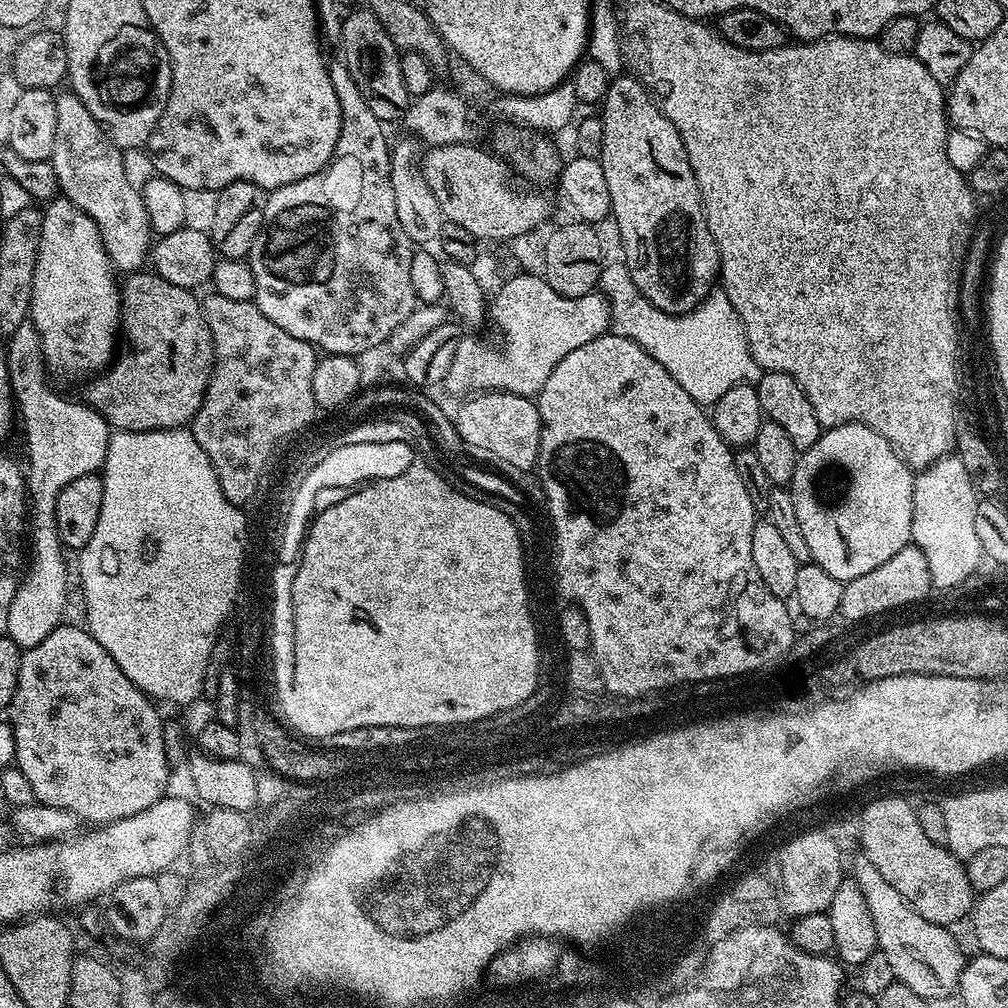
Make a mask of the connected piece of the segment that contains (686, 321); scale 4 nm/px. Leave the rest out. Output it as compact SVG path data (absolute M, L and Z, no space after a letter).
M622 262L605 263L598 288L608 300L611 331L638 342L658 366L666 366L666 374L670 374L694 402L711 406L726 394L726 390L734 390L734 386L743 384L755 386L759 382L762 369L750 354L742 322L723 290L709 292L697 308L675 316L658 310L654 302L637 290L630 270Z

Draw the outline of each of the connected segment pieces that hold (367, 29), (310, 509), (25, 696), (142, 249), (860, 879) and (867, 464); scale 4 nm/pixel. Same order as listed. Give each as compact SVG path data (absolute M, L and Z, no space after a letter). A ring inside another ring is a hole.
M366 6L349 11L342 26L339 43L344 46L342 59L350 70L350 78L362 90L362 98L366 98L366 106L374 110L379 120L400 122L408 110L410 97L406 90L406 82L402 82L401 51L396 43L386 34L386 26L378 22L378 18Z
M402 441L379 442L375 444L346 444L338 445L332 448L331 452L317 462L316 466L308 472L298 490L293 494L293 498L287 505L289 510L298 510L302 514L300 522L306 532L308 525L311 523L314 512L314 497L327 487L350 487L355 489L365 483L371 483L374 480L382 478L396 478L403 471L408 470L416 459L416 453L411 445ZM296 494L310 494L308 498L298 498Z
M61 622L52 633L42 639L42 642L27 649L20 658L18 686L10 709L10 723L16 747L15 767L26 776L35 799L41 804L58 806L58 810L70 810L70 814L74 814L82 822L88 823L89 820L92 823L89 825L92 826L103 826L112 824L116 820L130 818L130 814L138 814L138 810L146 810L150 806L154 806L154 802L158 802L166 794L166 788L164 788L166 761L163 751L158 750L158 724L156 728L155 706L157 707L138 685L130 682L130 678L126 678L126 674L122 674L118 662L114 662L114 658L110 658L110 654L106 654L106 650L102 650L102 646L92 637L87 627L80 625L79 628L76 624Z
M64 91L56 96L54 150L50 161L59 191L63 199L74 202L74 206L78 206L98 226L98 234L102 234L104 249L108 251L113 269L120 274L139 272L149 263L150 249L154 243L152 223L146 214L141 189L128 181L128 172L124 169L125 153L104 133L104 128L94 118L94 114L86 110L86 102L82 102L75 92Z
M861 862L856 868L854 879L858 890L862 890L862 898L866 898L866 906L870 909L870 918L874 918L874 934L878 934L877 949L886 954L890 967L894 969L897 981L924 1000L936 1000L943 996L951 996L960 987L960 975L966 963L966 956L960 953L956 940L949 929L942 924L926 922L922 914L918 914L878 874L873 864Z
M854 423L839 424L836 428L821 431L818 442L814 442L814 446L810 446L805 452L799 453L796 469L794 470L794 478L790 485L794 511L798 516L799 525L802 526L802 536L809 547L811 563L822 566L822 570L826 570L826 574L831 574L833 578L847 582L854 578L862 578L862 574L870 574L870 570L878 570L878 566L882 566L882 562L890 562L890 558L894 558L894 554L898 554L898 550L909 547L912 544L913 479L914 472L910 465L901 458L899 452L892 447L890 441L882 438L882 434L870 430L870 426Z

